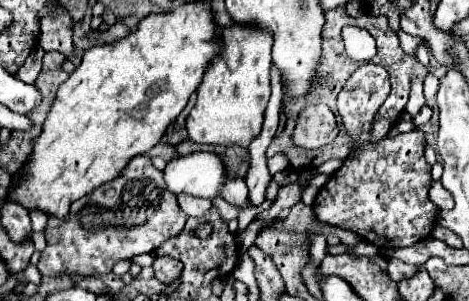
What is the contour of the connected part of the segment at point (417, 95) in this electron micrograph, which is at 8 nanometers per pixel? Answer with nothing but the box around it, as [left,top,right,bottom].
[405,78,425,116]

